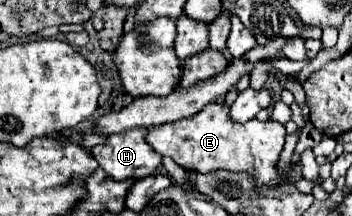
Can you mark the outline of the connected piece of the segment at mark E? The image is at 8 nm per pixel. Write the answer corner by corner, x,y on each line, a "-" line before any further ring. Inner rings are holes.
206,104
198,114
160,124
156,128
148,130
146,142
160,154
170,156
176,164
180,164
186,170
196,170
202,174
208,174
212,170
230,170
230,172
248,172
254,176
256,186
278,186
284,182
284,178
278,176
276,162
280,158
286,130
278,122
260,122
260,120
248,120
244,124
234,122
230,116
230,106
226,104

